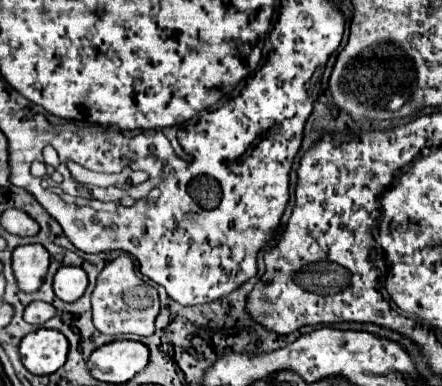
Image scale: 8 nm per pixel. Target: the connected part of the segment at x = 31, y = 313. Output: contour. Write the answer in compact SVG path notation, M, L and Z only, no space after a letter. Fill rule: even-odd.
M31 302L23 312L23 320L29 324L37 324L37 326L41 326L53 316L55 316L55 308L49 302Z

